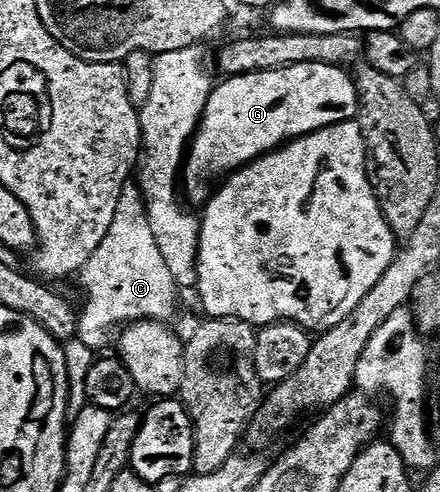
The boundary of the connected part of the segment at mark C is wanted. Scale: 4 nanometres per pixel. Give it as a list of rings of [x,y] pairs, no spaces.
[[[130,181],[122,189],[113,224],[106,230],[105,239],[92,248],[79,274],[88,302],[80,312],[76,336],[96,353],[102,352],[110,339],[112,342],[109,333],[117,326],[141,320],[172,320],[180,295],[153,236],[148,209],[136,182]]]

